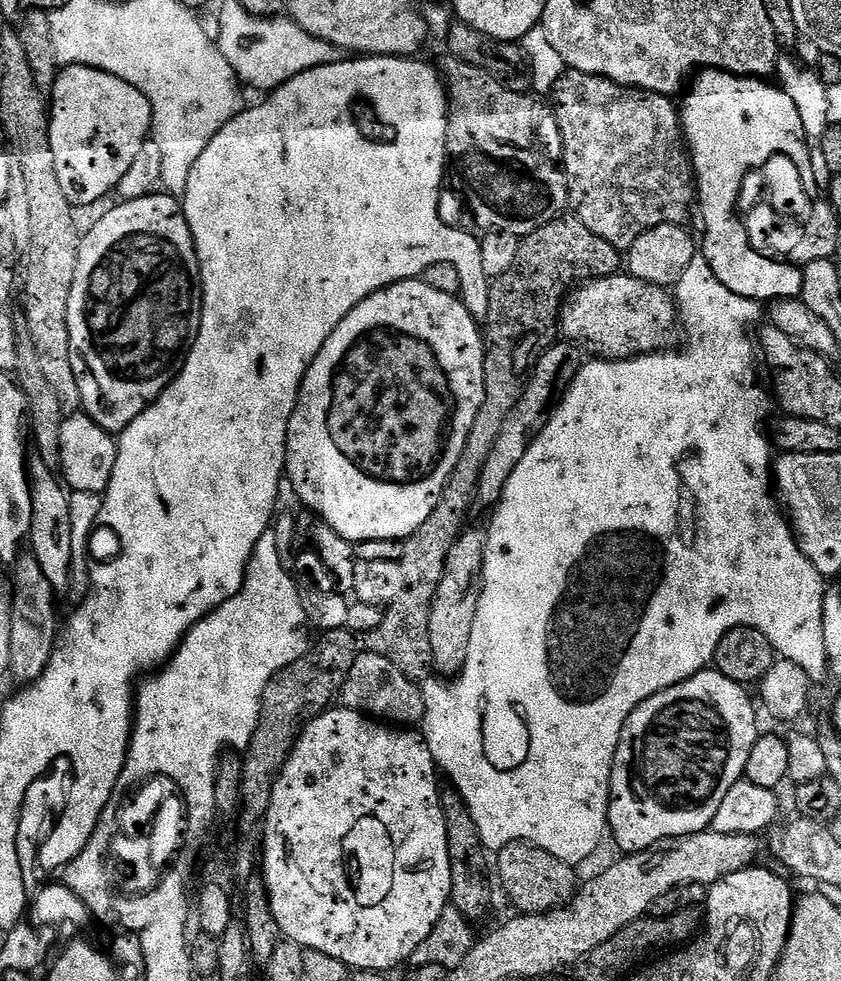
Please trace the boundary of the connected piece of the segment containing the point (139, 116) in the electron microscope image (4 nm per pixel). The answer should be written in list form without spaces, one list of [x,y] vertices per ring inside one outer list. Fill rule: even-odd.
[[[69,64],[50,89],[48,137],[50,150],[54,150],[54,170],[58,170],[58,183],[62,185],[66,198],[77,209],[96,204],[103,196],[111,197],[115,193],[122,182],[122,174],[130,170],[134,158],[138,158],[138,150],[142,150],[152,131],[150,102],[137,88],[130,86],[130,82],[114,74],[106,74],[84,64]]]

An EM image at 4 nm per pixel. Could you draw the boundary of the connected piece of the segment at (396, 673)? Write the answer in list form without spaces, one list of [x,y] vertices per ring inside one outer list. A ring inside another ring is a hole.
[[[380,650],[371,651],[361,651],[354,666],[350,666],[350,674],[346,674],[344,685],[340,688],[339,703],[377,722],[387,722],[392,726],[419,725],[426,710],[423,687],[417,681],[406,678],[406,674],[394,666],[391,656]]]

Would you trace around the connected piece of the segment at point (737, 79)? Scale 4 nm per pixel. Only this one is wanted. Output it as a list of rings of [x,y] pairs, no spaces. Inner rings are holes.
[[[704,70],[699,73],[691,81],[690,87],[687,89],[688,97],[684,100],[684,108],[679,109],[680,123],[684,130],[684,138],[686,147],[692,157],[692,170],[696,174],[696,190],[698,193],[698,216],[704,219],[704,244],[702,240],[702,255],[706,258],[706,262],[710,266],[710,270],[714,270],[714,274],[718,278],[718,282],[722,282],[722,286],[726,286],[730,290],[734,290],[734,294],[738,294],[747,300],[755,300],[757,302],[779,302],[781,300],[795,300],[799,297],[802,290],[802,271],[799,267],[789,262],[785,262],[780,258],[773,258],[771,255],[765,255],[763,252],[756,252],[752,248],[750,241],[747,238],[747,230],[745,221],[738,215],[737,204],[739,202],[739,190],[742,186],[743,179],[746,178],[748,172],[760,170],[763,165],[769,161],[769,156],[772,153],[786,155],[790,158],[790,162],[798,168],[799,177],[802,178],[802,183],[808,193],[817,191],[816,183],[814,182],[814,170],[810,170],[810,154],[808,153],[810,144],[806,139],[802,130],[802,118],[798,118],[798,109],[795,108],[794,102],[790,102],[790,98],[785,94],[783,88],[775,83],[769,82],[764,78],[753,78],[751,76],[735,76],[733,72],[717,72],[715,70]]]

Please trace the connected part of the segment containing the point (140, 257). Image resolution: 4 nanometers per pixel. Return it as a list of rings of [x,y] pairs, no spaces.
[[[153,194],[143,196],[137,200],[125,200],[117,203],[117,208],[112,208],[92,229],[83,233],[80,242],[80,253],[78,254],[78,274],[74,274],[74,286],[70,290],[70,306],[68,307],[68,325],[70,326],[70,366],[74,366],[74,378],[78,378],[78,390],[80,391],[80,402],[83,411],[88,413],[90,418],[94,418],[94,422],[98,422],[98,426],[102,426],[102,430],[113,434],[119,434],[124,431],[126,426],[130,426],[130,422],[134,422],[134,418],[138,418],[138,414],[142,414],[142,410],[146,410],[165,392],[170,386],[170,382],[174,382],[174,378],[182,370],[182,366],[186,362],[186,358],[192,349],[192,343],[198,338],[198,330],[202,326],[202,278],[200,277],[200,263],[198,262],[198,254],[196,253],[196,243],[192,237],[190,226],[186,222],[186,214],[184,213],[184,205],[175,196],[167,194]]]

